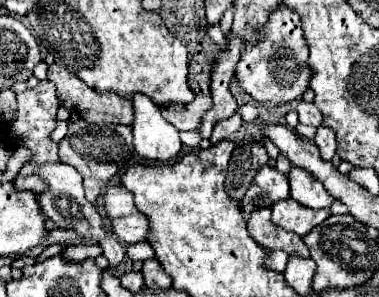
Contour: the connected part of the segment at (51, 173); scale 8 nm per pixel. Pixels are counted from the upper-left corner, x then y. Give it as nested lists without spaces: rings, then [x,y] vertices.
[[[24,162],[18,176],[20,174],[36,174],[40,178],[44,178],[44,184],[48,186],[48,190],[44,194],[38,196],[38,202],[40,202],[40,208],[42,212],[58,226],[58,228],[68,228],[68,230],[74,230],[78,232],[82,238],[86,240],[92,240],[92,242],[98,242],[100,246],[104,246],[104,256],[106,260],[110,262],[110,268],[118,268],[124,260],[124,248],[122,244],[110,234],[108,228],[104,228],[102,224],[102,216],[98,214],[98,210],[86,200],[84,196],[84,188],[82,188],[82,176],[76,168],[72,166],[66,166],[62,162],[48,162],[44,166],[36,166],[36,162]]]

